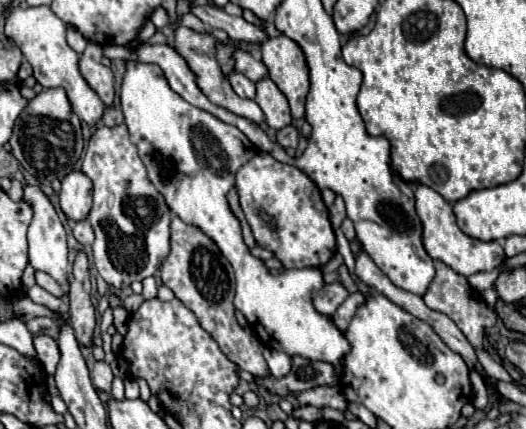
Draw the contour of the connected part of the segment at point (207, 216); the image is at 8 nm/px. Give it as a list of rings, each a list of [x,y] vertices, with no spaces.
[[[127,60],[119,96],[131,142],[137,146],[151,184],[183,222],[203,228],[219,244],[235,270],[235,308],[245,314],[251,328],[261,336],[259,340],[267,348],[281,350],[289,356],[327,360],[331,364],[347,356],[351,350],[349,340],[335,328],[331,318],[319,316],[311,304],[311,298],[325,286],[321,270],[294,269],[294,274],[269,276],[243,242],[239,222],[231,214],[225,194],[235,186],[237,170],[257,152],[251,140],[239,128],[221,122],[173,92],[157,64]]]

